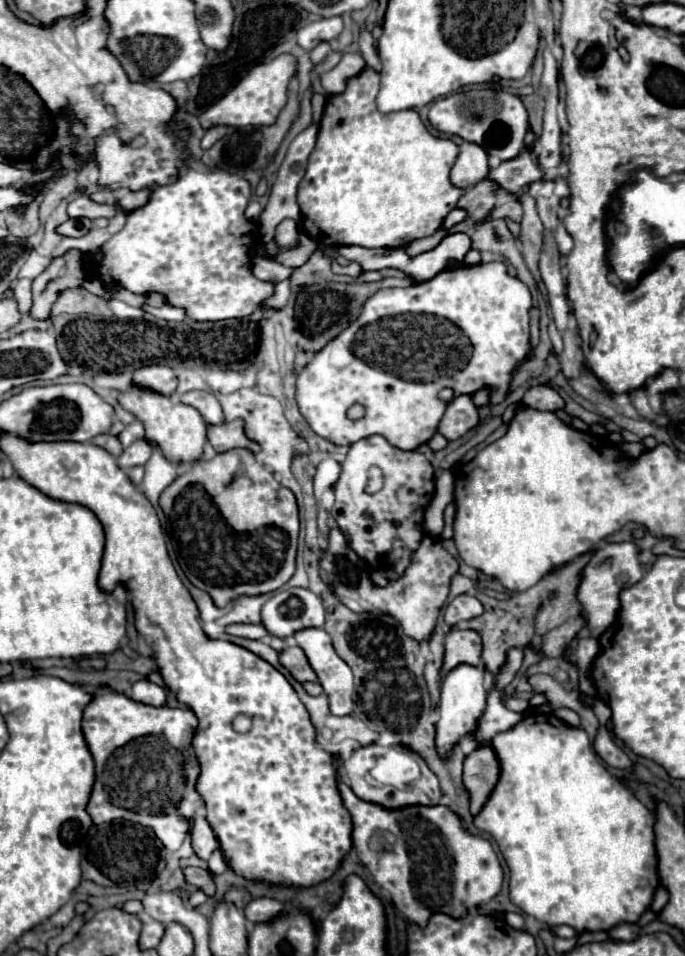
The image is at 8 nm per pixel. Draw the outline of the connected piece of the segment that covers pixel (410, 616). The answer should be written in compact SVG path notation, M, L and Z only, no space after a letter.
M331 528L327 534L327 548L319 558L319 576L331 586L335 598L349 606L349 610L361 614L389 614L397 618L397 624L409 638L417 642L427 642L433 634L437 616L447 600L451 578L459 572L459 562L441 546L441 540L425 534L419 548L411 554L411 564L405 574L397 580L389 580L387 586L375 586L371 578L365 574L365 562L359 558L347 544L343 532L339 528Z

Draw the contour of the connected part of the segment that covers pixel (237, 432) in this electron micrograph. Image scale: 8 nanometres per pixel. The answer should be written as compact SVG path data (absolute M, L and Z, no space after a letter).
M243 420L207 426L207 442L215 448L215 452L227 452L231 448L247 448L253 454L257 454L261 448L257 442L247 438Z

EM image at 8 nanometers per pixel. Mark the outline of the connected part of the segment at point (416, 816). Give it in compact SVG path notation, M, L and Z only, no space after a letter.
M339 758L333 764L343 804L353 820L353 846L359 860L367 866L375 882L391 894L397 910L411 922L425 926L437 912L463 918L469 908L487 904L499 894L503 868L491 842L467 832L453 810L443 804L385 810L357 798L343 782Z

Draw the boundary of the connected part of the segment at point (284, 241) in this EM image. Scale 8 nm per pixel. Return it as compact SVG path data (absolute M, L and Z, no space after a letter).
M283 220L279 226L277 226L277 230L275 230L275 240L277 240L277 244L281 246L281 248L295 248L297 246L297 242L299 242L299 230L297 230L297 224L295 224L295 220Z

